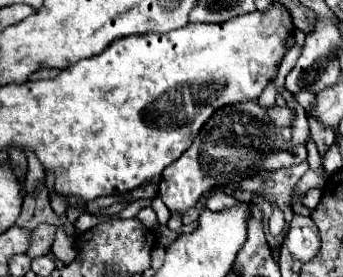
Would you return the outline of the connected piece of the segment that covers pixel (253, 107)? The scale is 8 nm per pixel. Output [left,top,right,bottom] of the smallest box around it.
[158,101,308,213]

